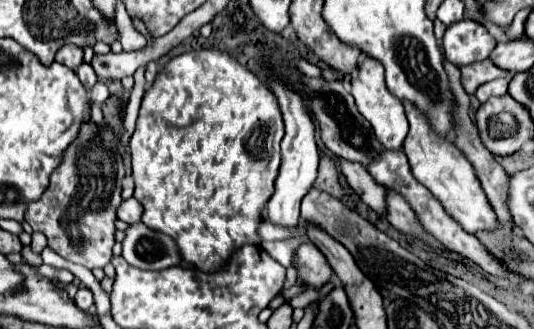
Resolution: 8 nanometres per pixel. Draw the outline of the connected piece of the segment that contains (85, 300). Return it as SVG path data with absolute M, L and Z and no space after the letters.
M81 287L75 295L75 305L79 305L79 309L87 311L89 307L95 305L95 299L93 299L93 293L87 289L87 287Z

